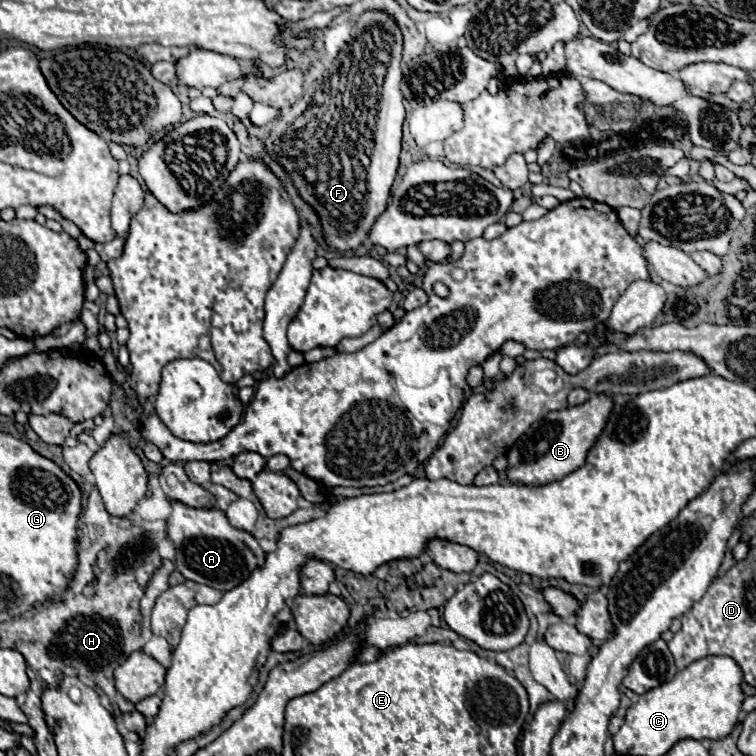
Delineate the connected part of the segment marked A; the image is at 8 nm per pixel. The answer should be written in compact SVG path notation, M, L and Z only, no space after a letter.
M172 503L172 515L168 517L168 537L176 543L176 569L190 581L228 591L246 581L252 569L264 565L266 553L258 541L248 533L232 527L228 517L220 509L192 509L182 503Z

